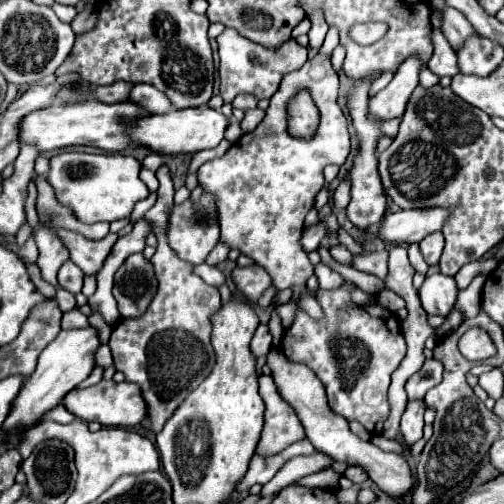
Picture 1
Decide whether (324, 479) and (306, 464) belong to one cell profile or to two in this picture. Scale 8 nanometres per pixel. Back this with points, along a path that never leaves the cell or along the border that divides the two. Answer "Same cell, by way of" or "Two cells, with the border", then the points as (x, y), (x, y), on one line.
Two cells, with the border (296, 484), (297, 481), (303, 479), (303, 477), (307, 475), (311, 475), (331, 467)

